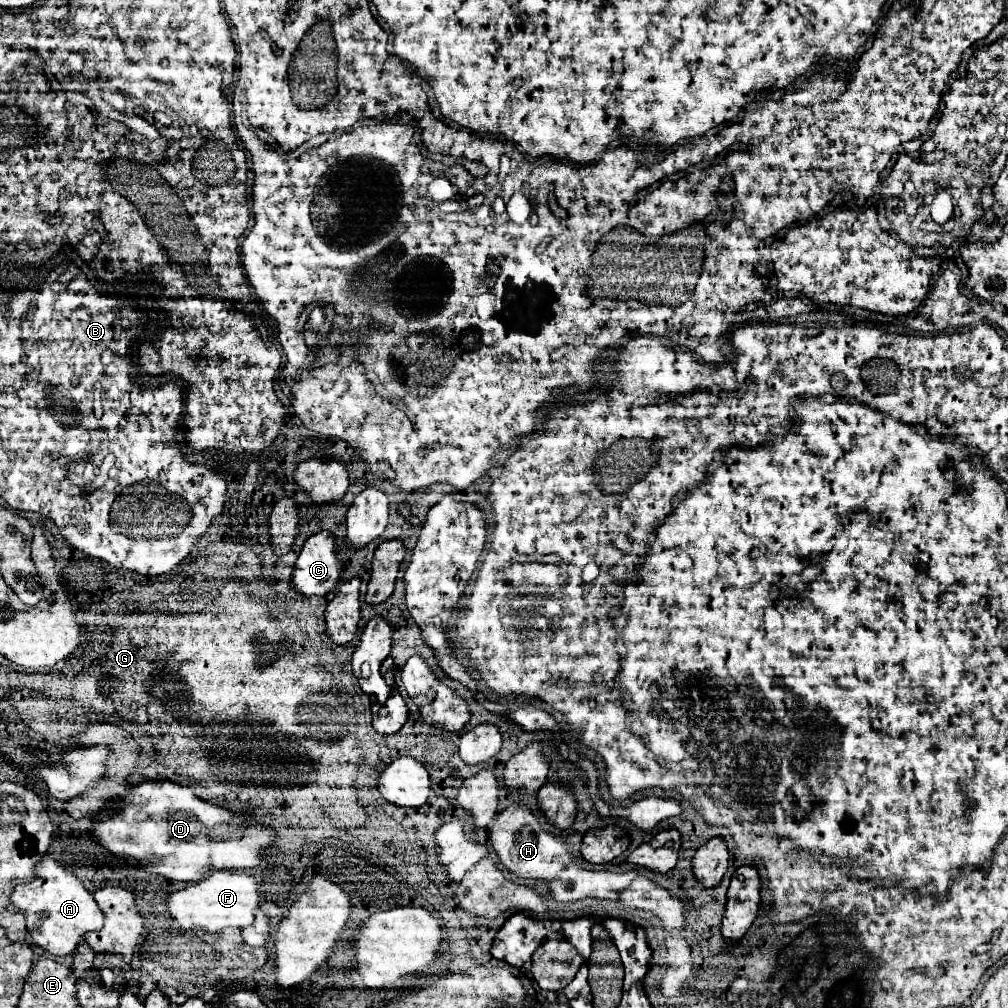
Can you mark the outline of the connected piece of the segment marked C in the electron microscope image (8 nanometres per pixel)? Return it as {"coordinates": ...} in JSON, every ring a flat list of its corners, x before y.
{"coordinates":[[322,530,304,542,292,574,294,588,306,596,326,596,342,582,346,564,338,558,336,536]]}

